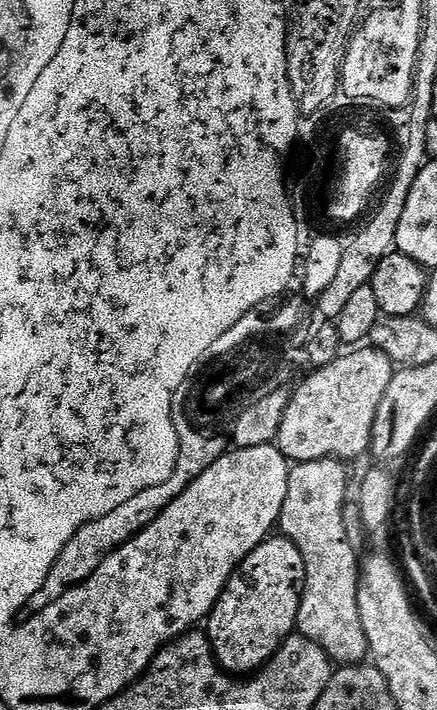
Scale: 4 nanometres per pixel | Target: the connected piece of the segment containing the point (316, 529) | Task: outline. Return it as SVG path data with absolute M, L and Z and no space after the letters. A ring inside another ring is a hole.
M335 458L330 460L311 460L305 464L297 463L295 467L291 469L288 478L288 493L286 494L286 502L282 506L280 511L280 518L278 521L278 528L283 535L288 539L293 540L298 547L300 547L300 553L304 559L304 595L300 598L300 609L298 610L298 618L296 619L296 628L299 635L310 638L310 642L314 642L318 646L322 646L322 650L328 657L330 657L337 665L340 666L356 666L361 662L367 661L370 656L370 641L368 636L364 633L362 627L362 613L359 610L359 586L361 569L358 567L358 552L350 546L350 542L347 541L345 522L343 521L343 512L346 505L348 496L348 468L349 465L343 460L337 460Z

